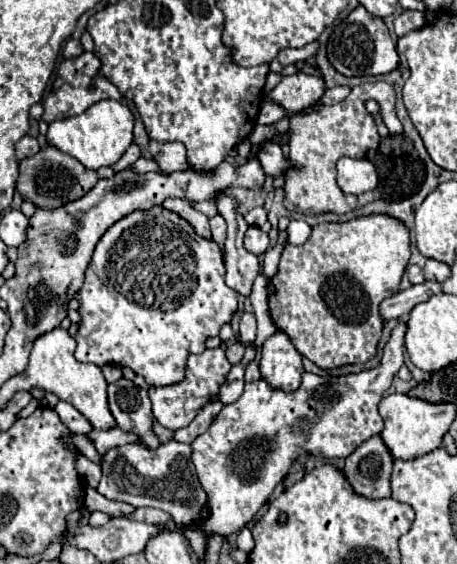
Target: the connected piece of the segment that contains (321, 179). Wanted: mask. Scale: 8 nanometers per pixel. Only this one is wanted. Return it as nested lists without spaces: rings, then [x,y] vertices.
[[[365,83],[351,89],[343,101],[321,107],[309,115],[295,115],[289,127],[289,159],[293,167],[285,175],[285,207],[289,211],[297,211],[303,215],[319,215],[319,213],[349,213],[357,207],[355,195],[345,195],[339,191],[335,181],[335,163],[339,157],[352,157],[363,159],[367,149],[377,149],[379,133],[373,115],[365,109],[365,103],[375,99],[379,103],[383,119],[389,123],[397,123],[395,117],[395,91],[389,83]]]

